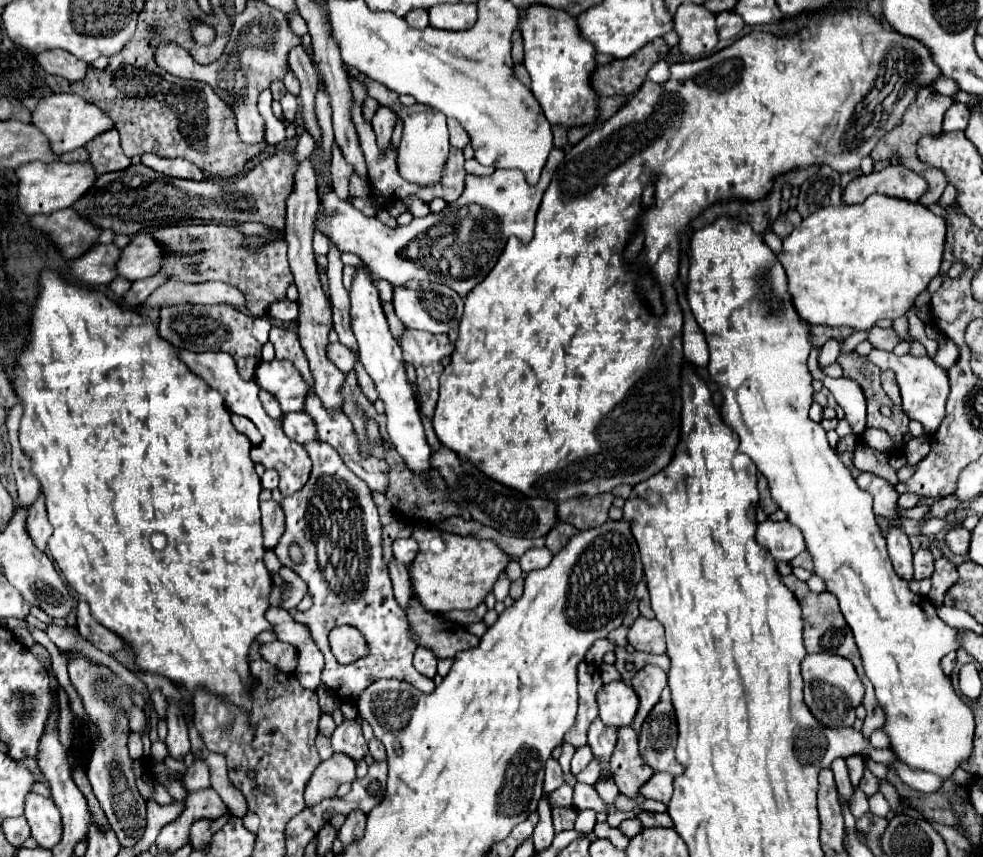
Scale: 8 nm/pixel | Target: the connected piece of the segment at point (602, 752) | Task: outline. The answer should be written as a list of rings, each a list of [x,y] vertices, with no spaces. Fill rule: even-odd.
[[[594,720],[592,726],[590,726],[590,730],[588,730],[588,744],[590,744],[594,756],[602,764],[600,776],[608,776],[608,778],[612,776],[610,770],[608,770],[608,760],[610,760],[610,754],[612,754],[614,746],[616,746],[616,738],[618,738],[616,730],[618,728],[606,726],[602,720]]]

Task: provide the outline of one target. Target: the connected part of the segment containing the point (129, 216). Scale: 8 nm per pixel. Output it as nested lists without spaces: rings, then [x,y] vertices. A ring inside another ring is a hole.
[[[276,150],[250,174],[232,184],[234,194],[226,194],[226,184],[218,186],[212,180],[196,182],[170,178],[144,164],[132,164],[126,170],[98,176],[94,186],[78,202],[74,202],[72,208],[100,230],[114,230],[116,234],[126,236],[134,236],[144,228],[152,230],[154,226],[164,228],[184,222],[262,222],[282,232],[286,220],[286,200],[294,190],[296,170],[296,154],[292,150]]]

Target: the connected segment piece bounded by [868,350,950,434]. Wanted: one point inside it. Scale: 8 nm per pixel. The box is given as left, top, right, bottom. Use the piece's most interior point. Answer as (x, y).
(924, 387)

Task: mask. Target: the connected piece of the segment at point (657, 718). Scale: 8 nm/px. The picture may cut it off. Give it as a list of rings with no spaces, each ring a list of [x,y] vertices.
[[[658,702],[640,730],[640,754],[654,772],[682,774],[682,766],[674,758],[676,746],[676,718],[670,702]]]

